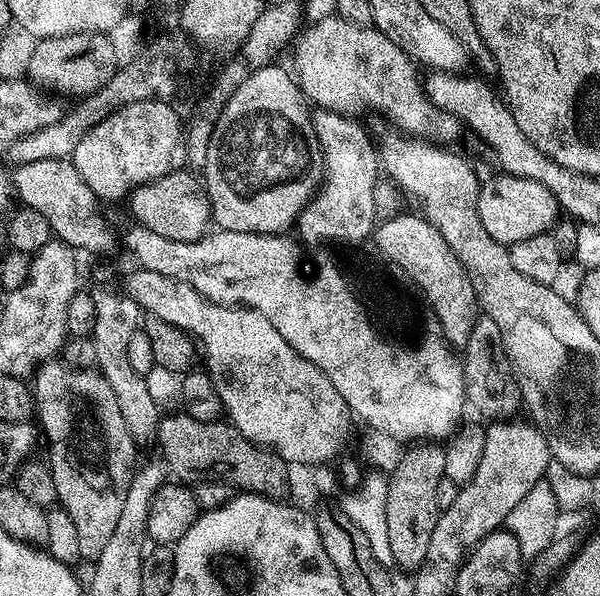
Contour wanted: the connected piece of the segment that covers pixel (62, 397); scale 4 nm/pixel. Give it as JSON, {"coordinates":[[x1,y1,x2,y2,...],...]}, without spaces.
{"coordinates":[[47,361,33,376,32,390,41,434,45,442,46,439,50,442,48,466,52,481,56,481,58,503,76,525,82,559,93,561,100,557,100,553,104,553,104,545,108,545,108,540,116,530,120,509,124,509,124,497,136,467,134,438,128,433,128,425,124,425,124,417,120,417,120,405,116,405,116,393,112,393,112,385,108,385,108,381,97,370,76,370,60,361]]}

